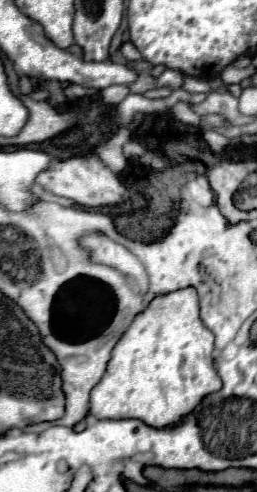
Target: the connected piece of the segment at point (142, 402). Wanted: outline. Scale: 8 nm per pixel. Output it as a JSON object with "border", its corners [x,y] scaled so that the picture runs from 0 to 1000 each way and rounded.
{"border":[[[755,583],[599,604],[576,624],[521,644],[514,661],[444,701],[412,758],[366,783],[366,795],[350,795],[350,843],[374,852],[545,852],[591,868],[685,864],[809,799],[833,799],[864,787],[864,774],[833,750],[825,709],[833,681],[778,648],[770,596]]]}

